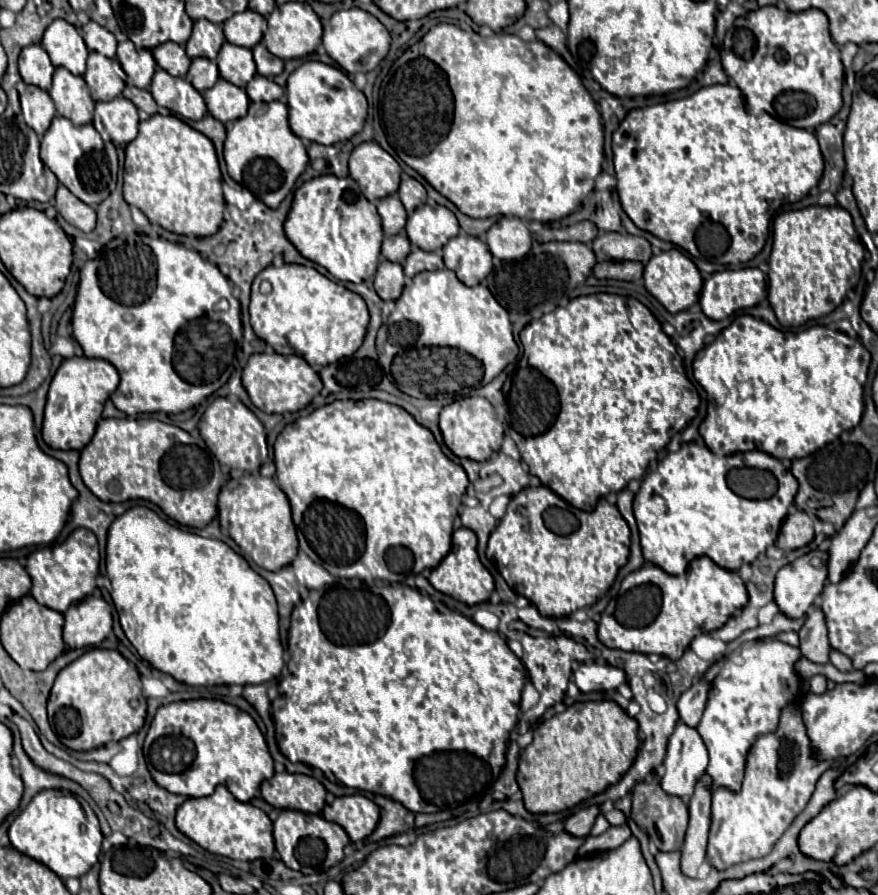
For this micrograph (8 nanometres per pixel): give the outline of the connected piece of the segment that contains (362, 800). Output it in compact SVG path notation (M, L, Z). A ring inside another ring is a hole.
M361 794L339 796L323 808L323 818L339 824L349 838L357 842L375 830L379 822L379 808Z

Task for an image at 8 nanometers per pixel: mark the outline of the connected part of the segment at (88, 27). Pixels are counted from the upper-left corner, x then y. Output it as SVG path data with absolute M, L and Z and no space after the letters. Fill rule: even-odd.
M89 20L85 26L79 28L79 32L81 32L81 36L83 36L83 40L85 40L89 50L99 52L99 54L109 56L109 58L115 56L117 38L111 32L107 32L103 26L99 26L97 22Z

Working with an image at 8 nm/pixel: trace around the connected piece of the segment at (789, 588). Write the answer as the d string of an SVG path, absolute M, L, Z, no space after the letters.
M809 552L777 572L775 602L781 612L791 618L803 616L823 592L827 570L817 570L809 564L809 558L817 554L819 552Z

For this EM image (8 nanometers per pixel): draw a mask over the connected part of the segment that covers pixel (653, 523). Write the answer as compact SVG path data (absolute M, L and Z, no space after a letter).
M687 442L687 444L681 444L677 452L671 452L663 462L659 462L659 466L641 482L641 488L633 500L633 510L635 510L639 534L641 534L641 548L643 548L645 560L663 568L667 574L677 576L685 572L687 564L693 558L699 558L699 556L711 558L721 568L739 570L741 564L749 564L759 554L763 554L767 546L771 546L777 540L779 528L787 516L789 506L793 504L793 498L797 492L797 480L777 458L765 452L759 452L759 456L761 456L759 462L763 462L763 466L769 466L765 470L773 472L779 482L777 492L767 500L739 498L733 490L729 490L726 475L731 468L745 465L742 453L717 456L707 446Z

